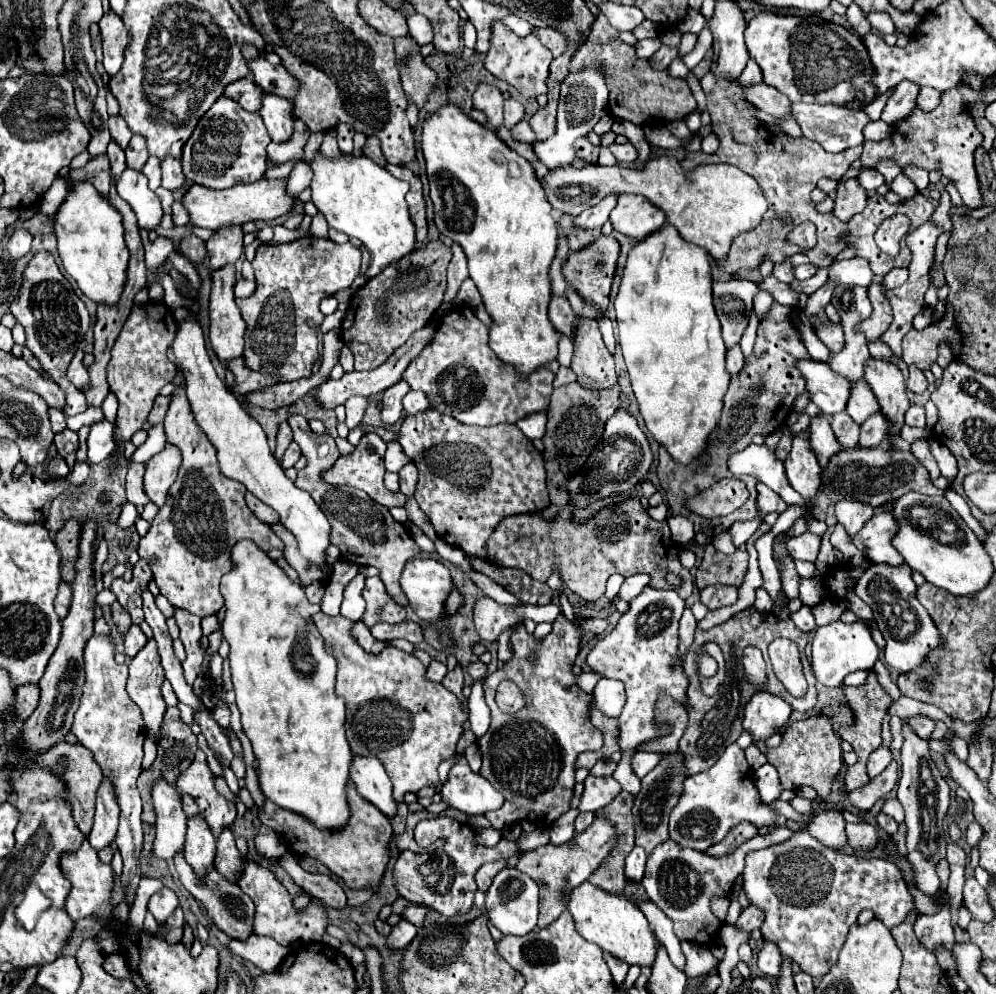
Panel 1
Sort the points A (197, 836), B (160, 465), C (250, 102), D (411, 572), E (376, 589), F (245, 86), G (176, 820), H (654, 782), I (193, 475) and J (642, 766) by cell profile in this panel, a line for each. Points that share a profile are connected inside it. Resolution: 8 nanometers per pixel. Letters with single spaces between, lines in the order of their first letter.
A
B
C F
D
E
G
H
I
J

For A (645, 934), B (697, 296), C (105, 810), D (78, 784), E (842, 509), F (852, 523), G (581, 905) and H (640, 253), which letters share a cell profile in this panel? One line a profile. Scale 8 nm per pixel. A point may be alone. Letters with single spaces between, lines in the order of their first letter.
A G
B H
C
D
E F

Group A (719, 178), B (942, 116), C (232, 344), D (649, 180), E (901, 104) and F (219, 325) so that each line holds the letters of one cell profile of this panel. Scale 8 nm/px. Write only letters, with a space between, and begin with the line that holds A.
A D
B
C F
E

